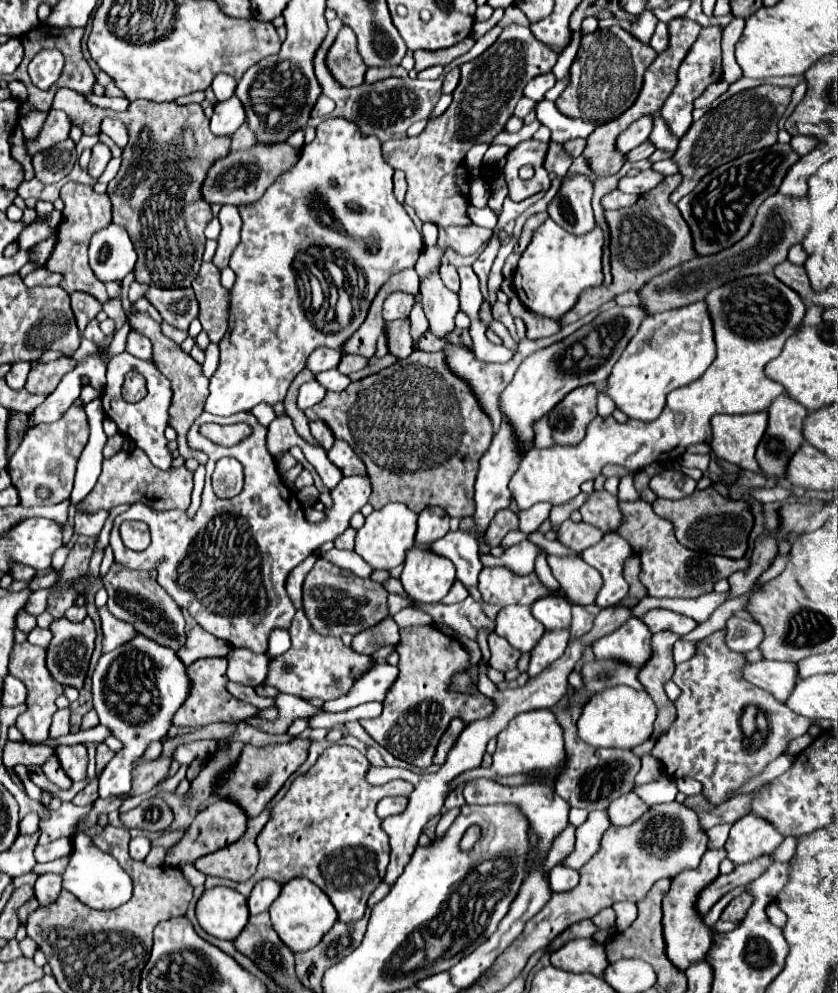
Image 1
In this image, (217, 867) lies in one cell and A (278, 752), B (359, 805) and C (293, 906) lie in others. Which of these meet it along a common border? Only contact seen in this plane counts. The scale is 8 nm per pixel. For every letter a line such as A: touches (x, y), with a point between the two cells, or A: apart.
A: touches (257, 815)
B: touches (257, 863)
C: apart

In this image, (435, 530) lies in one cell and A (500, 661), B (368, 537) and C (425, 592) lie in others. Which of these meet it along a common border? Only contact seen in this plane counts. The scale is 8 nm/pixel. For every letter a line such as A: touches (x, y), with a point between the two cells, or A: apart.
A: apart
B: touches (416, 530)
C: touches (422, 546)

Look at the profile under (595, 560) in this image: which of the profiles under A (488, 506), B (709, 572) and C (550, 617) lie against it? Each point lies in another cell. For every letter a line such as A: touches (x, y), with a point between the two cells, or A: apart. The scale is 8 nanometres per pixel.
A: apart
B: touches (627, 541)
C: apart

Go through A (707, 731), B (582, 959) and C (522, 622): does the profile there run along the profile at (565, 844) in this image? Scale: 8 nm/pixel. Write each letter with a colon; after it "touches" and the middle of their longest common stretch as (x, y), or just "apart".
A: apart
B: apart
C: apart

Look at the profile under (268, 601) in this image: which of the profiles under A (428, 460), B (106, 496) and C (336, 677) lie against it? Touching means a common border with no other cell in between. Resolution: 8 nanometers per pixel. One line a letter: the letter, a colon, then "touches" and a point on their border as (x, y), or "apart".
A: touches (371, 487)
B: touches (156, 508)
C: touches (291, 619)

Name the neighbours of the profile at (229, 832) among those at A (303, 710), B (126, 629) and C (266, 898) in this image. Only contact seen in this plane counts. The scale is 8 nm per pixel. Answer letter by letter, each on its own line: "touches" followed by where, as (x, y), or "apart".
A: apart
B: apart
C: apart

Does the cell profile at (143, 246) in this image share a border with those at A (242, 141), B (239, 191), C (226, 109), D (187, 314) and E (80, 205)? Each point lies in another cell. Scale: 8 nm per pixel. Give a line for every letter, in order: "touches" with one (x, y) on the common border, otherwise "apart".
A: touches (229, 143)
B: touches (206, 178)
C: touches (215, 134)
D: touches (170, 288)
E: touches (110, 208)

